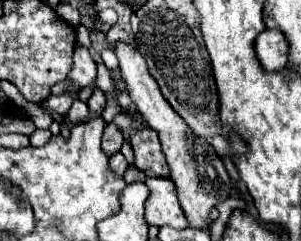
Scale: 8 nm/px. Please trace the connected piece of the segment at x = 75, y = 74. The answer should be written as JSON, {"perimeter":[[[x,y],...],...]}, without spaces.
{"perimeter":[[[76,47],[76,51],[74,51],[74,71],[68,75],[68,79],[78,83],[80,87],[86,87],[86,85],[94,83],[94,79],[96,79],[96,63],[90,57],[86,47]]]}

